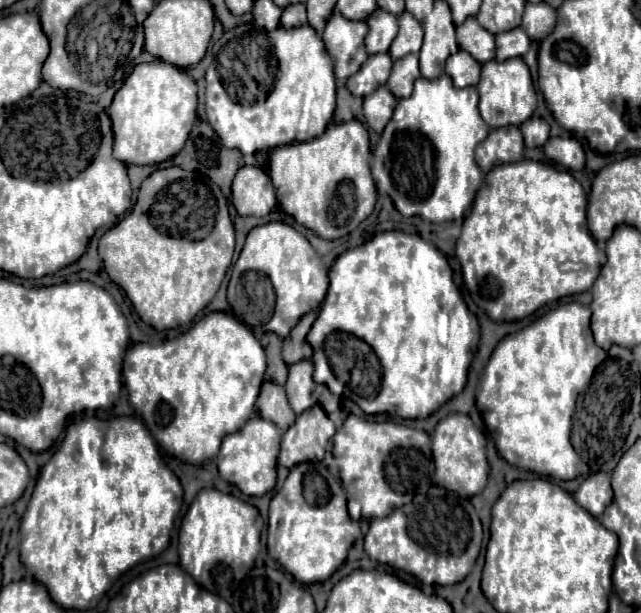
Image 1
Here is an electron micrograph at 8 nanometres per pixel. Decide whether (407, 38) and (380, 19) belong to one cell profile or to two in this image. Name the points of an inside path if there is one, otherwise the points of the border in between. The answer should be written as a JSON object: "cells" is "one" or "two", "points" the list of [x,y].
{"cells":"two","points":[[388,53],[389,48],[391,47],[393,40],[395,40],[395,38],[397,37],[399,31],[399,17]]}

